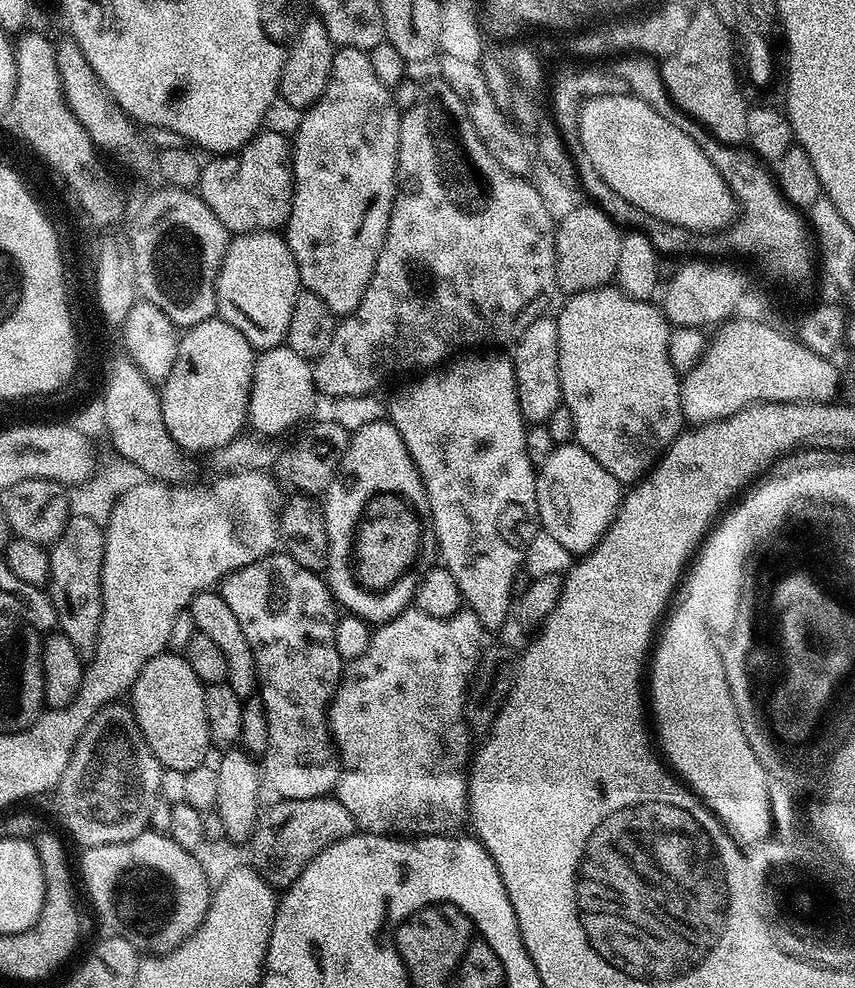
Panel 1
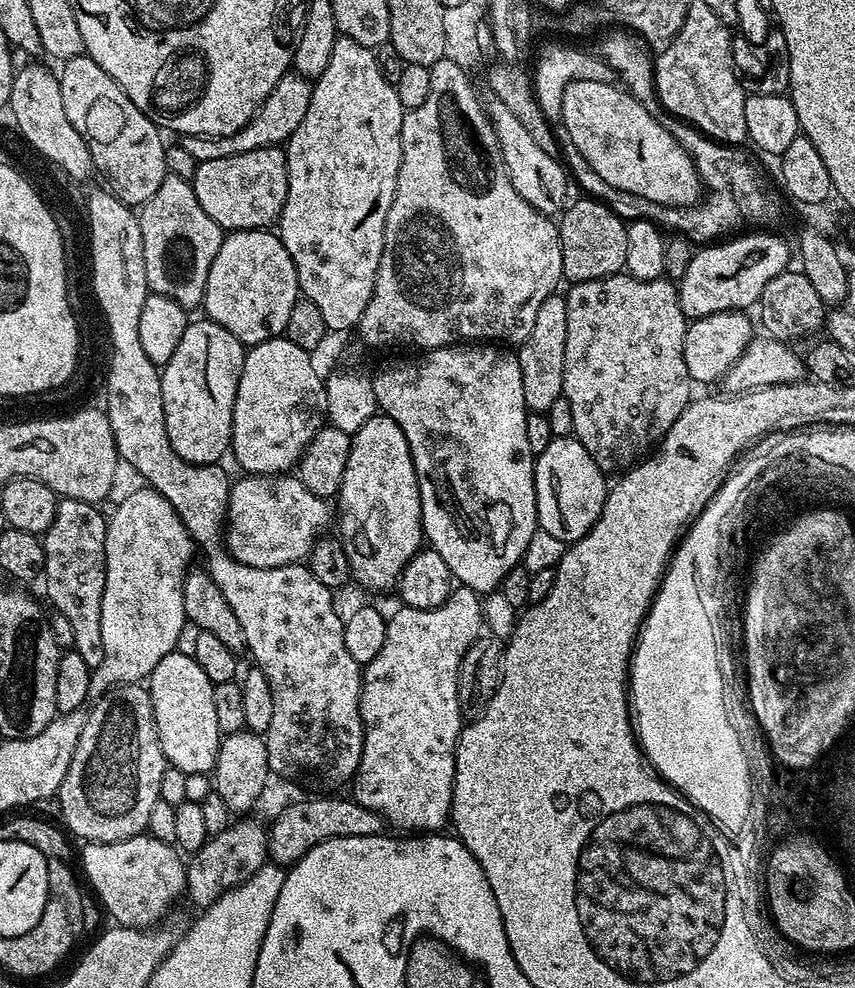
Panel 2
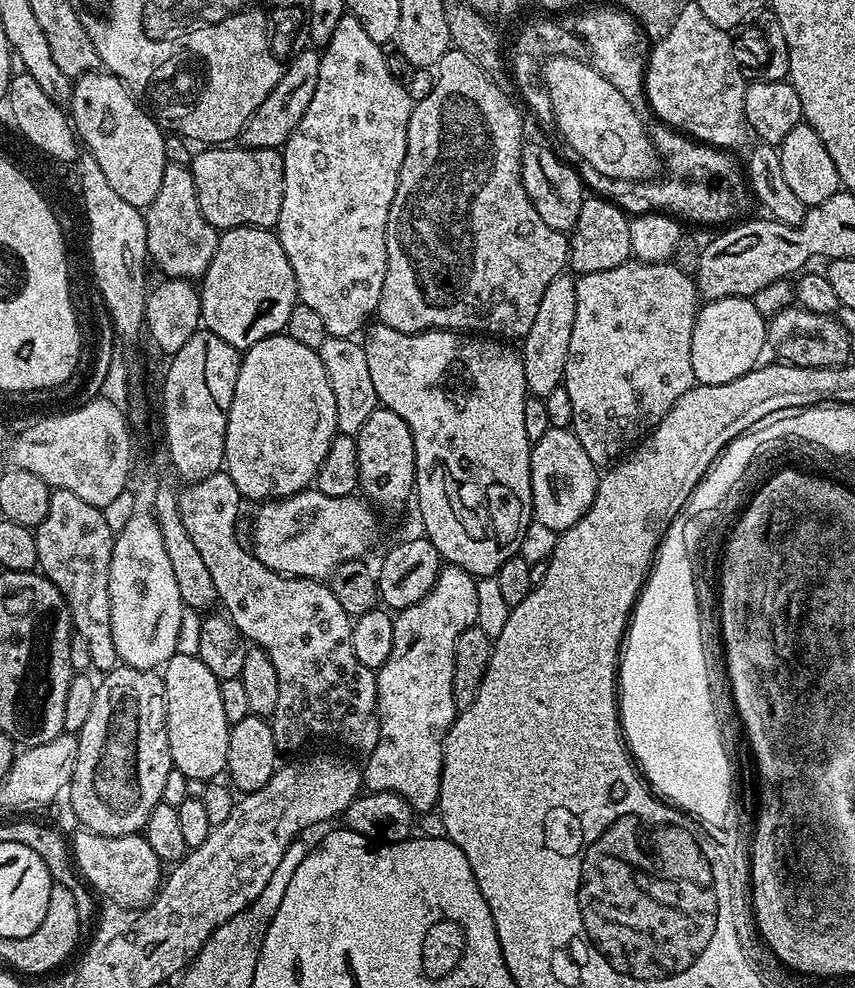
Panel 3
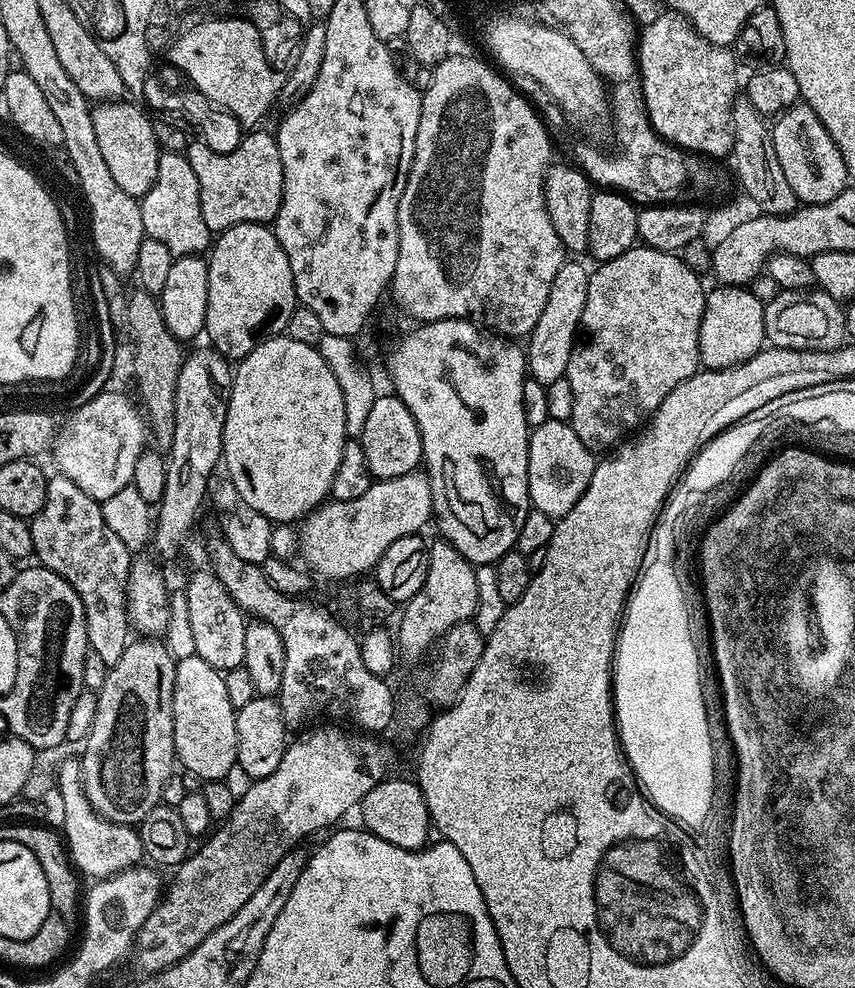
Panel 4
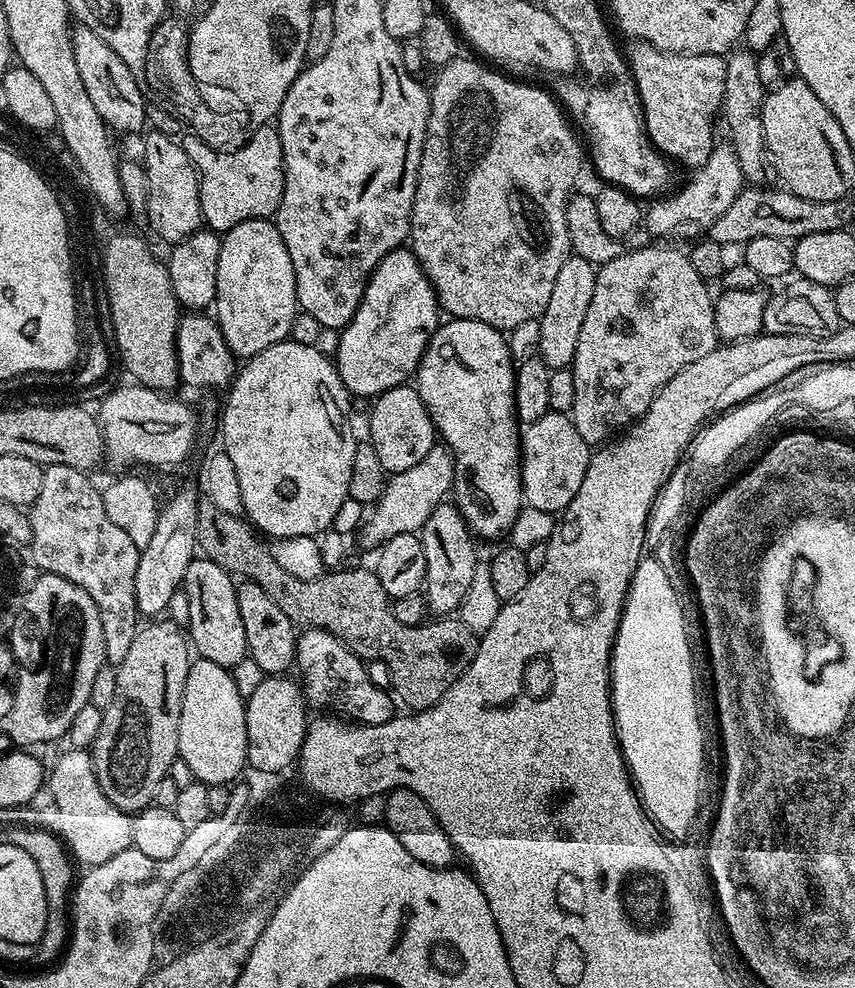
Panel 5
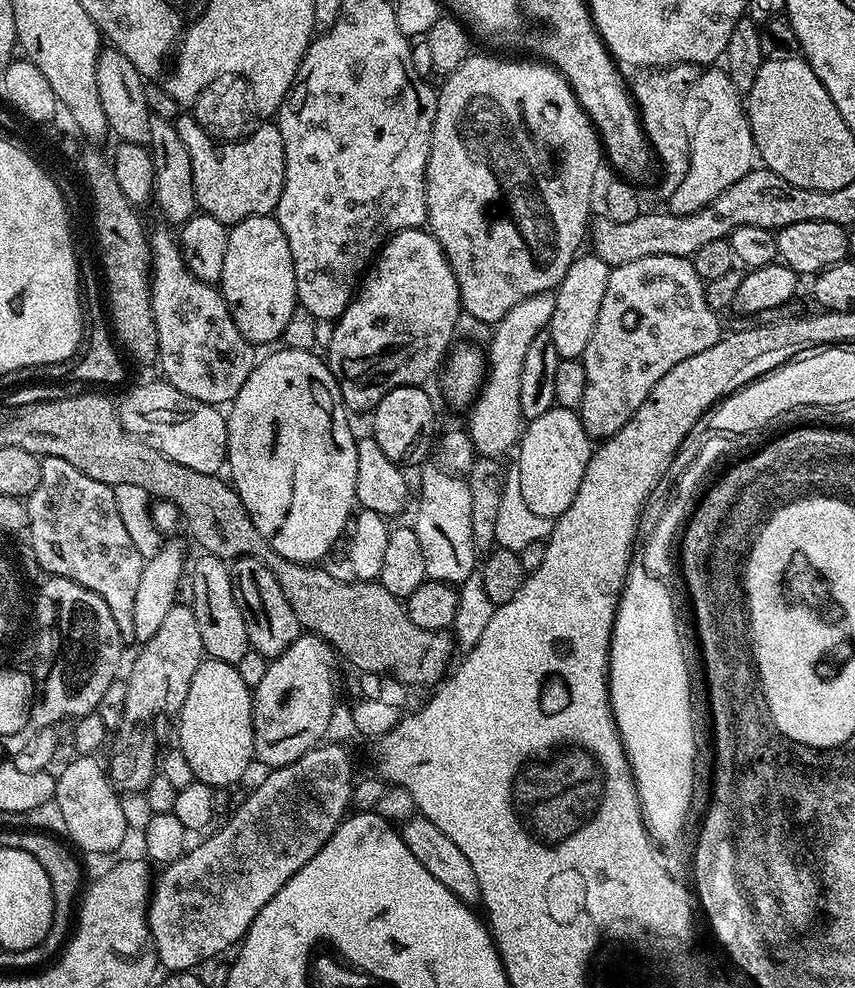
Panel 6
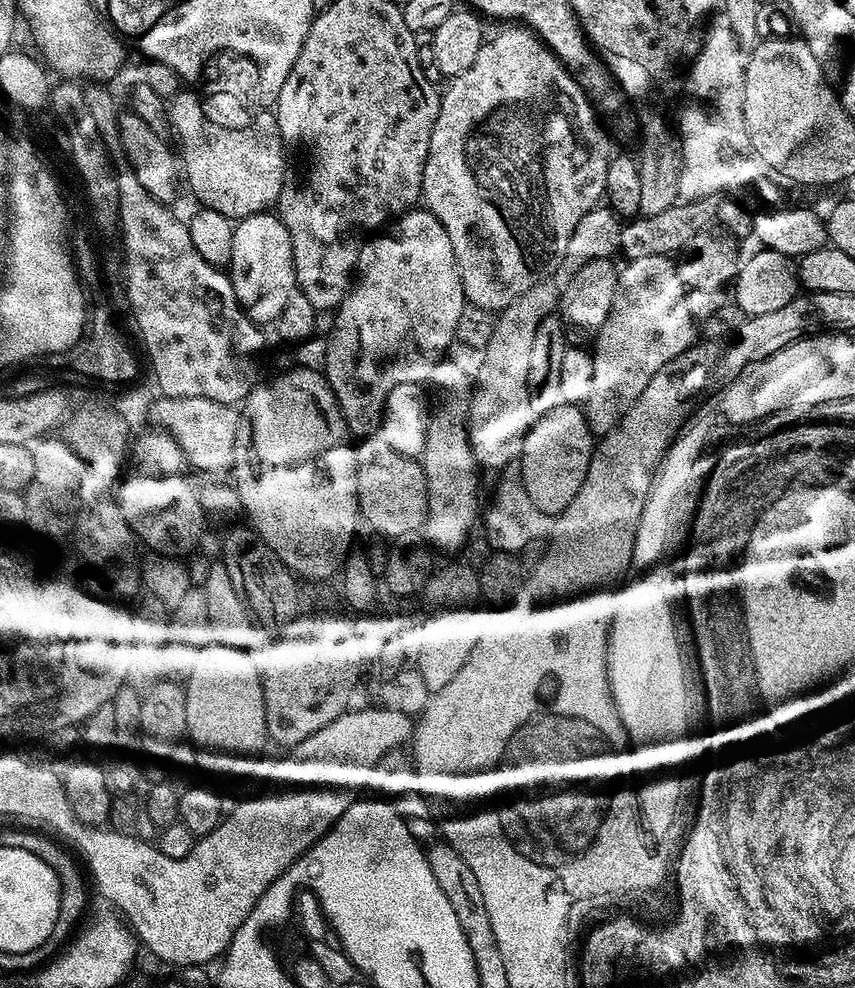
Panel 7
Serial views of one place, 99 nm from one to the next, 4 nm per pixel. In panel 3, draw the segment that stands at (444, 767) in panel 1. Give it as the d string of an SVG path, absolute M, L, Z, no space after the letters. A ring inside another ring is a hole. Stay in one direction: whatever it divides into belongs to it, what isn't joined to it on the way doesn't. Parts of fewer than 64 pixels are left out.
M451 566L441 567L438 578L434 582L434 590L430 590L430 594L426 598L422 598L422 602L418 602L409 608L401 608L395 613L394 647L390 649L390 658L386 658L386 662L376 672L376 713L380 716L380 737L378 738L378 746L374 746L374 750L367 753L366 760L368 760L368 765L365 763L362 768L362 784L369 792L393 792L402 798L406 798L406 802L417 813L428 812L431 808L433 811L437 807L440 798L440 775L442 774L442 762L444 761L444 739L458 715L454 690L452 689L452 683L454 682L454 654L456 653L458 638L465 630L473 627L478 618L477 581L477 577L471 576L466 570L461 568Z

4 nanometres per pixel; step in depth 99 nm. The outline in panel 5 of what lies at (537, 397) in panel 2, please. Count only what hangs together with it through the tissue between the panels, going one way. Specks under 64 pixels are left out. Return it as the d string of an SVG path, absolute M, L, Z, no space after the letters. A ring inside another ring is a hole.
M575 254L569 255L566 262L562 262L562 270L558 270L558 278L554 282L554 291L550 293L550 302L546 302L546 310L540 315L538 327L540 327L540 348L538 355L548 363L549 368L567 368L574 358L574 350L578 350L578 334L582 334L582 322L586 318L586 306L590 306L590 298L594 298L594 282L596 281L597 265L586 262L586 258L578 258Z

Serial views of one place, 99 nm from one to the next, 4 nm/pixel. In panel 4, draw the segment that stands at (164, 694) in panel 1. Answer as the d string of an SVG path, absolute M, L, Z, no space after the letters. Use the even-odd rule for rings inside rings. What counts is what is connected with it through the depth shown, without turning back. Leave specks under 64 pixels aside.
M198 655L191 656L190 658L182 658L181 660L176 661L176 673L174 674L174 698L172 699L172 717L174 718L174 746L176 747L176 758L179 764L179 767L183 770L190 771L193 774L198 774L199 778L204 781L210 780L222 780L225 779L229 774L228 771L233 771L236 768L236 747L238 746L238 730L236 729L236 709L230 706L230 698L226 694L226 682L221 672L214 666L210 666L210 662L202 662L202 658Z

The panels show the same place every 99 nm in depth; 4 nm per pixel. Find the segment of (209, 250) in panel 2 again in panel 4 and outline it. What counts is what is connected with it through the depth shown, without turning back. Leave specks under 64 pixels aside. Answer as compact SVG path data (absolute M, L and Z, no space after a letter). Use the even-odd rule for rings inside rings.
M161 151L154 184L148 193L139 197L139 202L145 237L164 242L173 257L195 256L209 251L214 234L206 226L206 218L202 218L198 177L185 153Z

